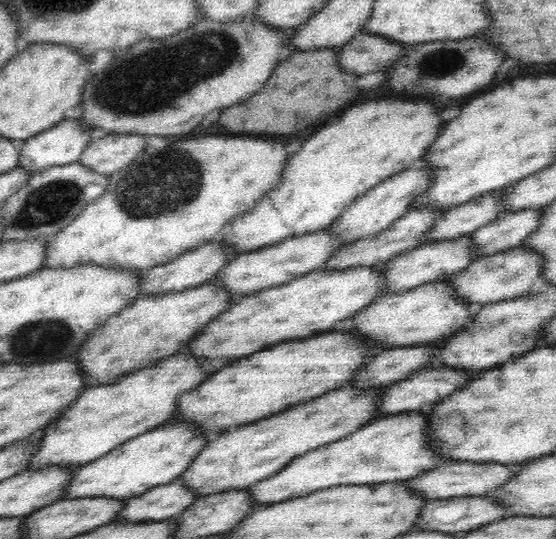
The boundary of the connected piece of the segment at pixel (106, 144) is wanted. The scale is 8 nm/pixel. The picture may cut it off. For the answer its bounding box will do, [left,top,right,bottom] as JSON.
[78,134,146,175]

